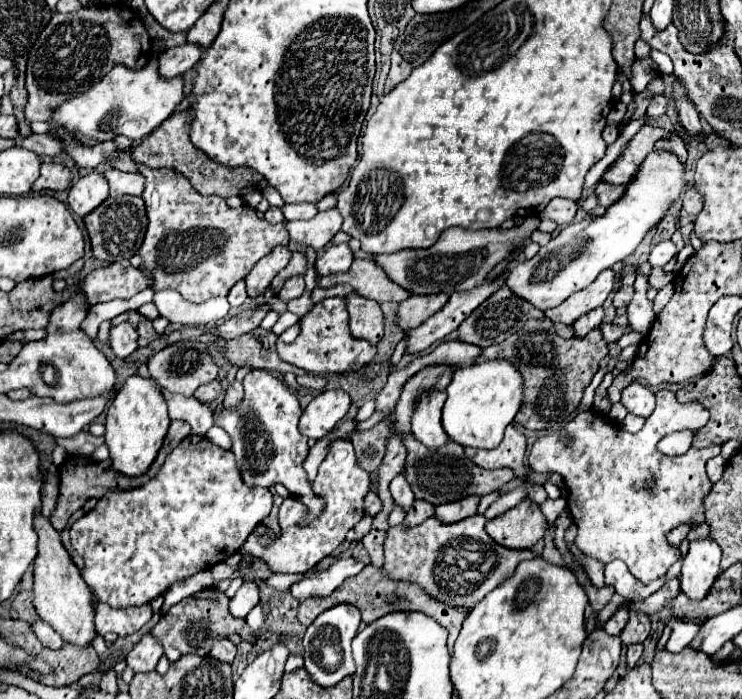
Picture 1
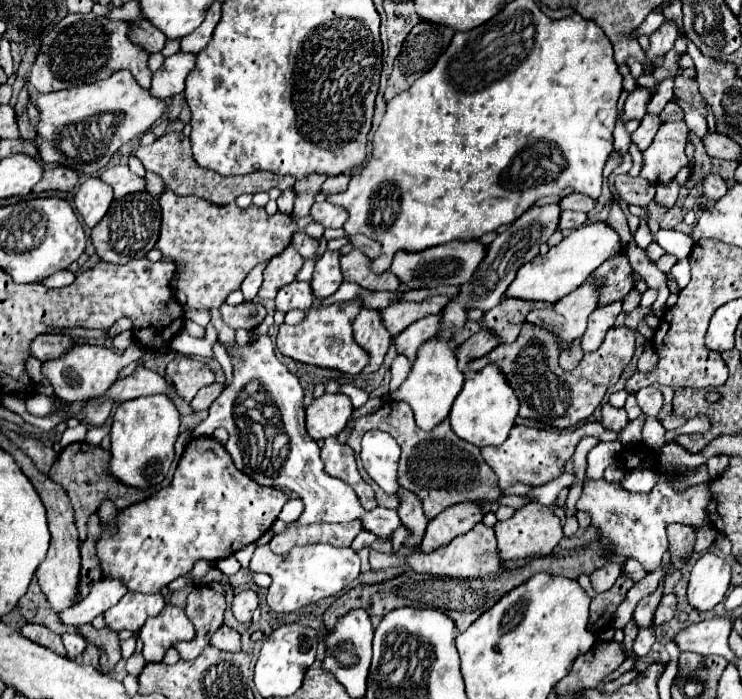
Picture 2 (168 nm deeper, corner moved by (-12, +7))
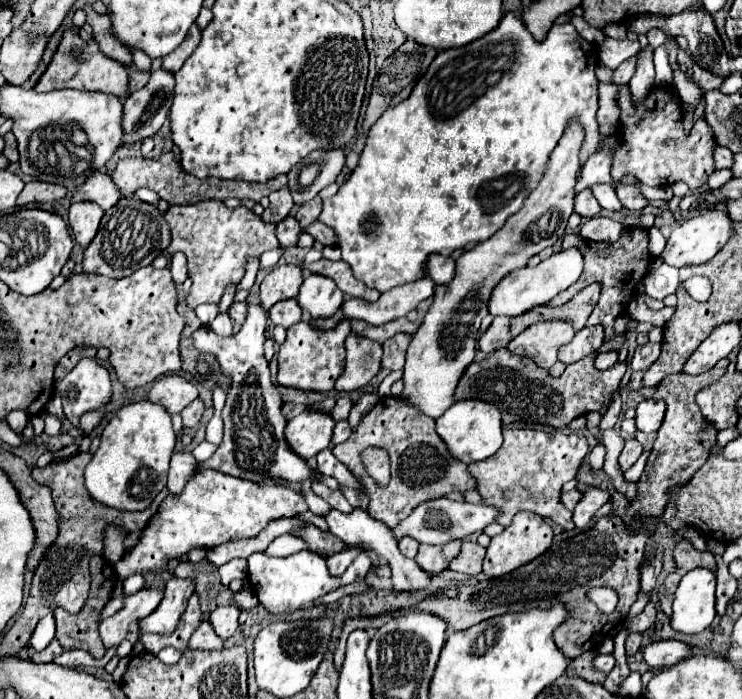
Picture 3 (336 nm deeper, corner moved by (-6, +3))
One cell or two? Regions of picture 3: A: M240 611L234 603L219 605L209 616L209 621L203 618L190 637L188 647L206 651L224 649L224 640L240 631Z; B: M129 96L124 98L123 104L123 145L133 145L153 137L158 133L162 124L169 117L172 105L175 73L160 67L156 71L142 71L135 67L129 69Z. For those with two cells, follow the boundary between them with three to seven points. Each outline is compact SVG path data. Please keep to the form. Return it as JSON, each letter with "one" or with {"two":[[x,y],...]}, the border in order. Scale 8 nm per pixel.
{"A":{"two":[[209,620],[213,631],[223,640]]},"B":{"two":[[151,71],[148,81],[139,89],[130,92]]}}

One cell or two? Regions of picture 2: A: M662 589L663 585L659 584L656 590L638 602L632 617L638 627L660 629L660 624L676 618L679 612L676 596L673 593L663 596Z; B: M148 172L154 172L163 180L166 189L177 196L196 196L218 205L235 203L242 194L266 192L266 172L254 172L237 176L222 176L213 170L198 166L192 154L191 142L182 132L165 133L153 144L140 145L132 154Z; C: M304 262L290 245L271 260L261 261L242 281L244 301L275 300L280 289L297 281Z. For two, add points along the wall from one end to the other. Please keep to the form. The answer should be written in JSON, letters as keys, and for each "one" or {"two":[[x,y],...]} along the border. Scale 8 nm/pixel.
{"A":{"two":[[663,596],[652,612],[651,623],[653,626]]},"B":"one","C":{"two":[[267,261],[263,269],[261,285],[256,294],[257,299]]}}

